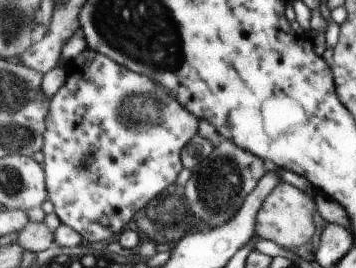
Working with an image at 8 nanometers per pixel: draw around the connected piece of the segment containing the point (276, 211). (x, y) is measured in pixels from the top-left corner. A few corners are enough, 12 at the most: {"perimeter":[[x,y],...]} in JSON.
{"perimeter":[[281,182],[257,212],[255,235],[286,250],[315,235],[314,198]]}

